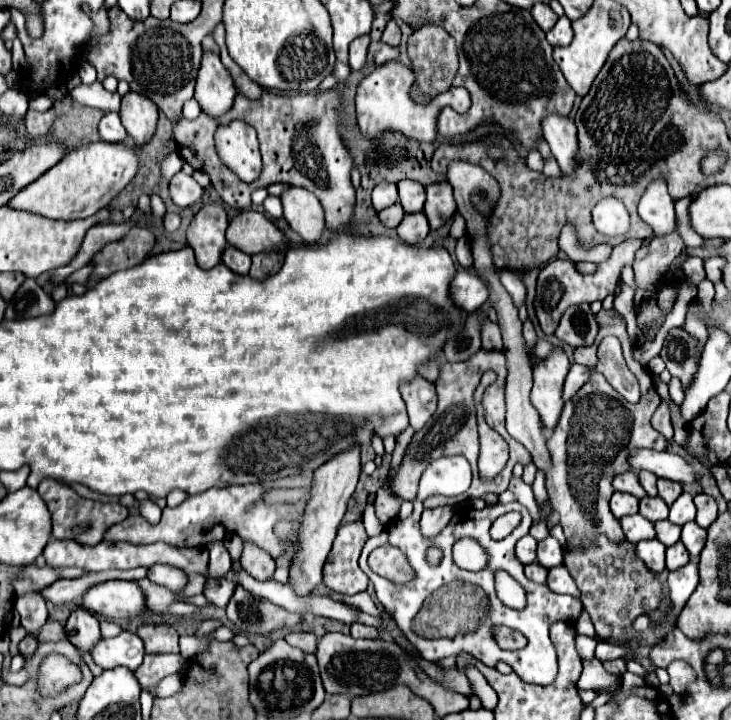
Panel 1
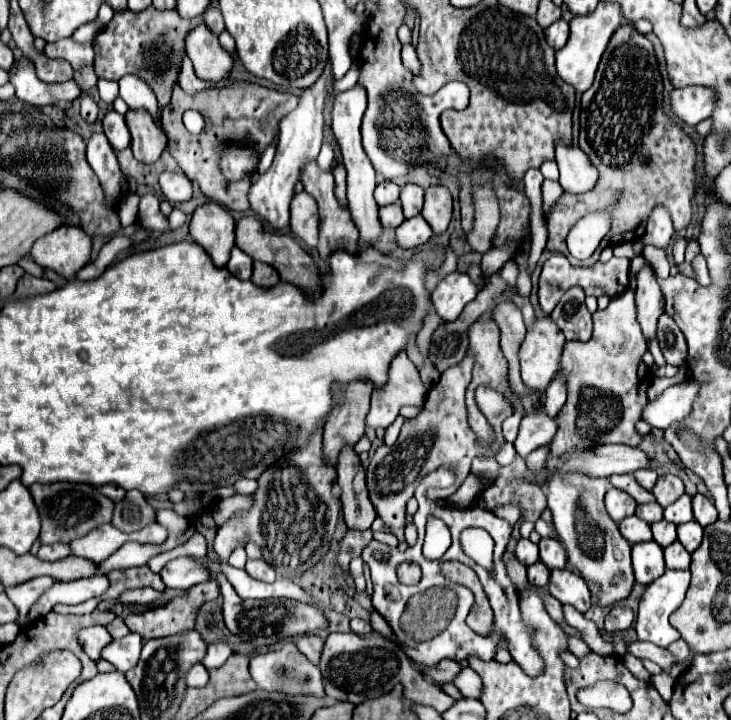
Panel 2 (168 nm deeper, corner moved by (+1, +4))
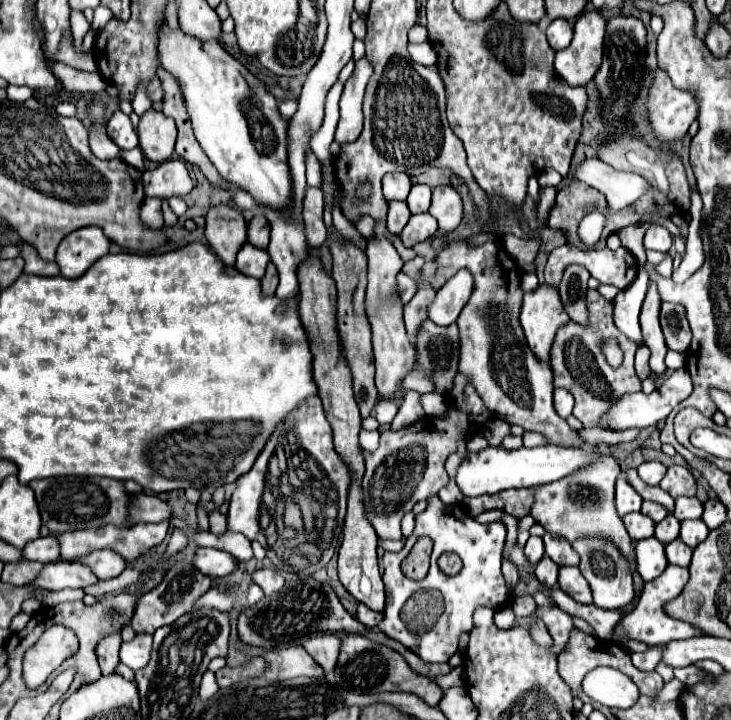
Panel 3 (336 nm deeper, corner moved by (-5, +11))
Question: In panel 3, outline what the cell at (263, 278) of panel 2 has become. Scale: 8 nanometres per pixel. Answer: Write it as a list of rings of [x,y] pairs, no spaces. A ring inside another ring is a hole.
[[[273,262],[267,264],[267,272],[261,278],[261,284],[263,284],[263,294],[275,294],[275,288],[279,284],[279,278],[277,278],[277,268],[275,268]]]

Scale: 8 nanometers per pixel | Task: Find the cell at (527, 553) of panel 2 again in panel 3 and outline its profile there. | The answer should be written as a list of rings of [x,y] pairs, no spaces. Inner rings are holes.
[[[531,536],[525,544],[525,556],[531,564],[537,564],[543,556],[545,556],[545,548],[543,548],[543,540],[539,536]]]

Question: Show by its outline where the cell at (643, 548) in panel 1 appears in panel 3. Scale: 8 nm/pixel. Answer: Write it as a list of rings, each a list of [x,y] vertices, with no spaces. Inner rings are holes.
[[[651,536],[647,540],[639,540],[635,552],[637,552],[637,556],[635,556],[637,572],[641,574],[641,578],[645,582],[661,576],[669,564],[665,558],[665,546],[655,536]]]

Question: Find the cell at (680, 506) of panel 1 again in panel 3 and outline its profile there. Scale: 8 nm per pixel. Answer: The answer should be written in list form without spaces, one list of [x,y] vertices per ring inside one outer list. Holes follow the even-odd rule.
[[[677,498],[675,500],[675,508],[673,508],[673,516],[677,520],[687,520],[687,518],[701,518],[703,514],[703,504],[697,498]]]

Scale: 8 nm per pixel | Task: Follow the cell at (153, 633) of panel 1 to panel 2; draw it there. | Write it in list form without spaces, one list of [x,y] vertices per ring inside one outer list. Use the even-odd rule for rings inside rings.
[[[209,579],[209,581],[205,581],[205,583],[199,583],[199,585],[191,587],[185,595],[173,597],[171,601],[167,601],[167,603],[161,605],[161,607],[149,609],[149,611],[145,611],[145,613],[127,615],[127,617],[125,617],[125,625],[129,627],[129,631],[139,633],[145,641],[155,639],[155,637],[167,637],[167,635],[183,633],[183,631],[189,631],[189,629],[195,627],[195,619],[197,619],[199,609],[203,607],[203,603],[213,601],[213,599],[217,599],[217,597],[219,597],[219,587],[217,587],[215,579]]]

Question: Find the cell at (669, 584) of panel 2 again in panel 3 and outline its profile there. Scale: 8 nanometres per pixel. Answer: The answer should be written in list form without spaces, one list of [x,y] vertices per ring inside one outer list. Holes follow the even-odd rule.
[[[667,566],[665,572],[663,572],[659,578],[647,582],[645,588],[643,588],[643,592],[641,592],[641,596],[639,596],[637,608],[619,622],[619,624],[625,628],[627,636],[633,638],[633,640],[645,642],[645,644],[649,644],[649,646],[657,646],[657,644],[667,644],[667,642],[671,642],[671,640],[681,640],[681,638],[691,638],[691,636],[701,634],[701,632],[699,632],[697,628],[693,628],[691,624],[669,618],[669,616],[665,614],[665,610],[663,610],[663,604],[665,604],[667,600],[673,600],[673,598],[677,596],[677,592],[681,592],[681,590],[685,588],[687,582],[689,582],[689,570],[687,570],[687,568],[681,568],[681,566]]]

